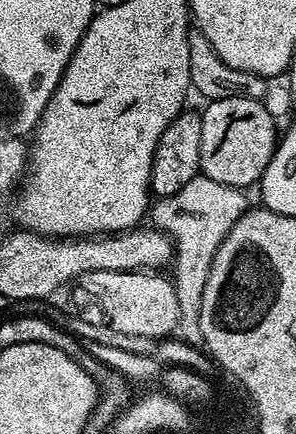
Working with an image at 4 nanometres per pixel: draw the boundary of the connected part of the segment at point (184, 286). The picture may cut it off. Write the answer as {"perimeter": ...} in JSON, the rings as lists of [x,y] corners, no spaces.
{"perimeter":[[[199,173],[179,189],[178,193],[160,196],[152,204],[149,213],[150,220],[153,219],[152,224],[167,235],[174,245],[173,286],[180,309],[175,335],[190,345],[199,347],[204,344],[201,315],[207,275],[223,237],[234,227],[235,221],[249,209],[245,195],[246,192],[238,187],[223,185]]]}

